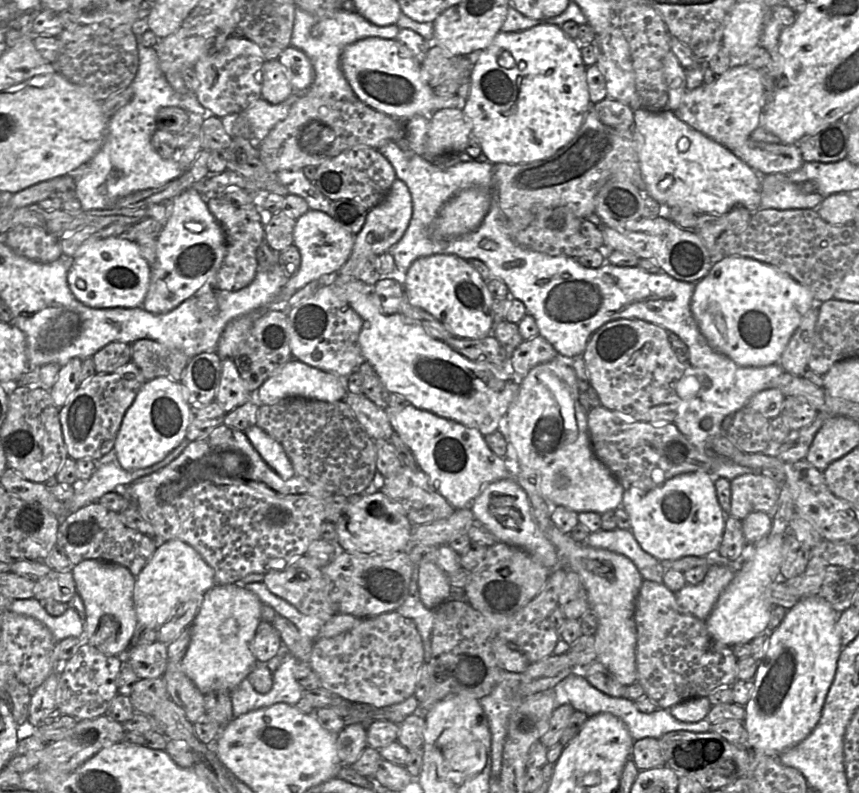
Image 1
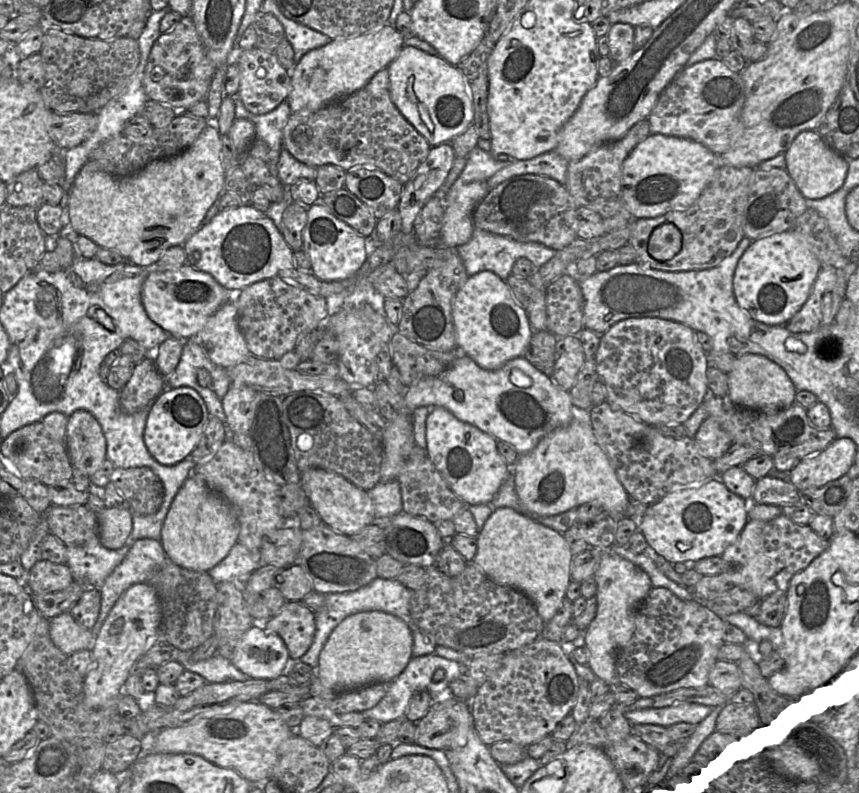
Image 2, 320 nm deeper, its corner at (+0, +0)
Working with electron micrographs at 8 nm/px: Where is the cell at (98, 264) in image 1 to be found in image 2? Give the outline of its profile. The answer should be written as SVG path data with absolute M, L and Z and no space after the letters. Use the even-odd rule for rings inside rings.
M185 264L176 270L152 271L142 286L141 300L148 317L164 331L178 339L197 341L208 319L234 292L221 286L210 274Z

